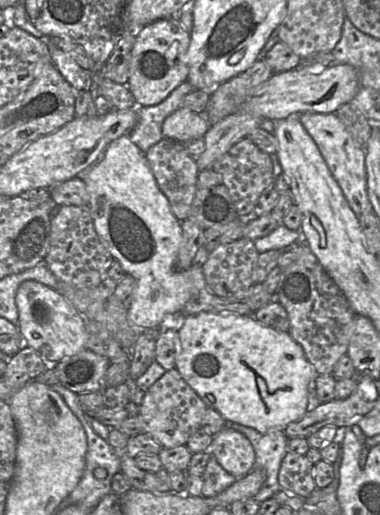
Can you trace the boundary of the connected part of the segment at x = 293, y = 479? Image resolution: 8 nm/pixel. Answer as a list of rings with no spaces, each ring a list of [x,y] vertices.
[[[288,452],[284,457],[278,481],[286,491],[292,491],[297,495],[307,498],[318,488],[314,479],[314,464],[306,455]]]

